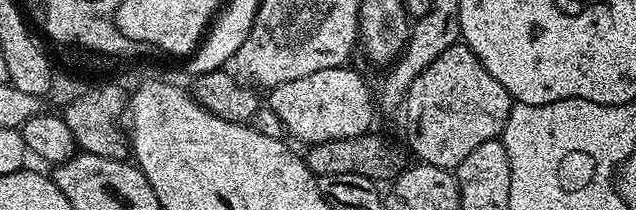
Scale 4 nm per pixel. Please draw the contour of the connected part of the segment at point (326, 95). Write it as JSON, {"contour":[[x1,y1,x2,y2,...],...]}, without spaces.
{"contour":[[347,65,322,68,322,72,310,72,310,76,302,76,302,80,271,87,267,105,278,112,278,120,282,120,285,131,305,144,367,134,373,129,374,94,368,91,362,75,348,69]]}

